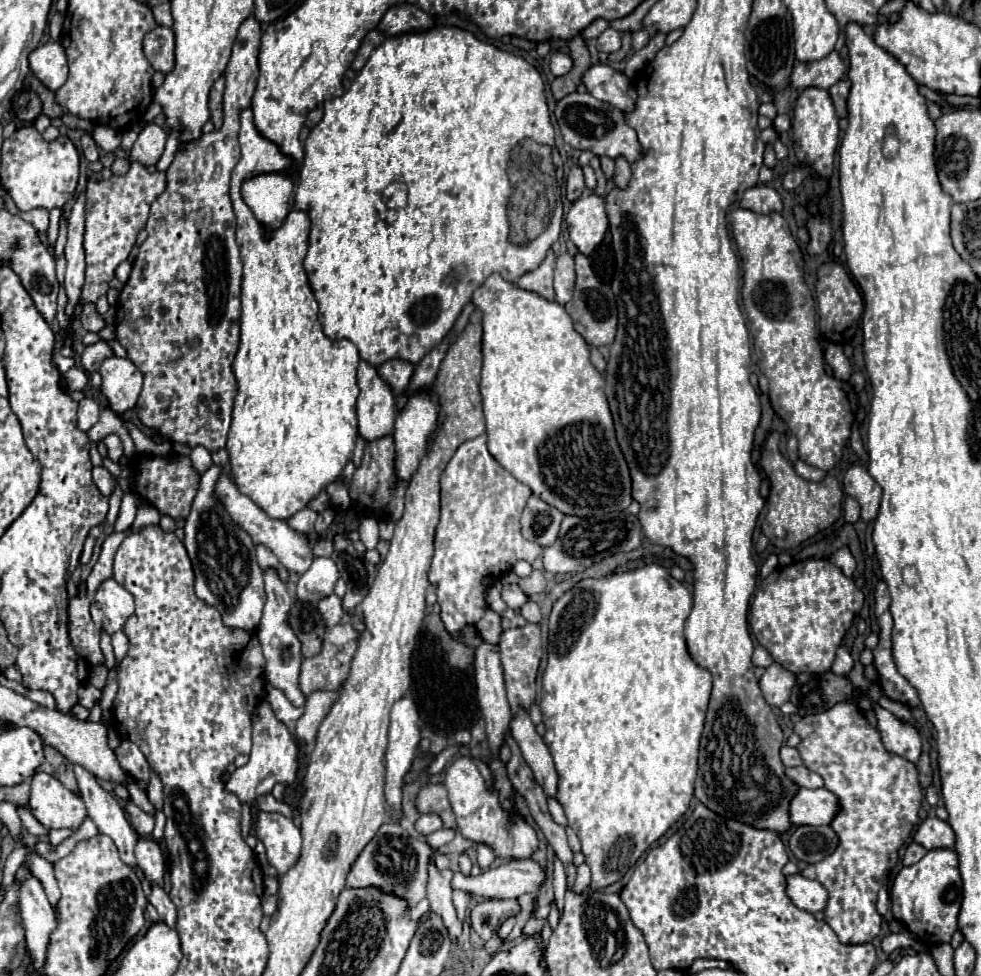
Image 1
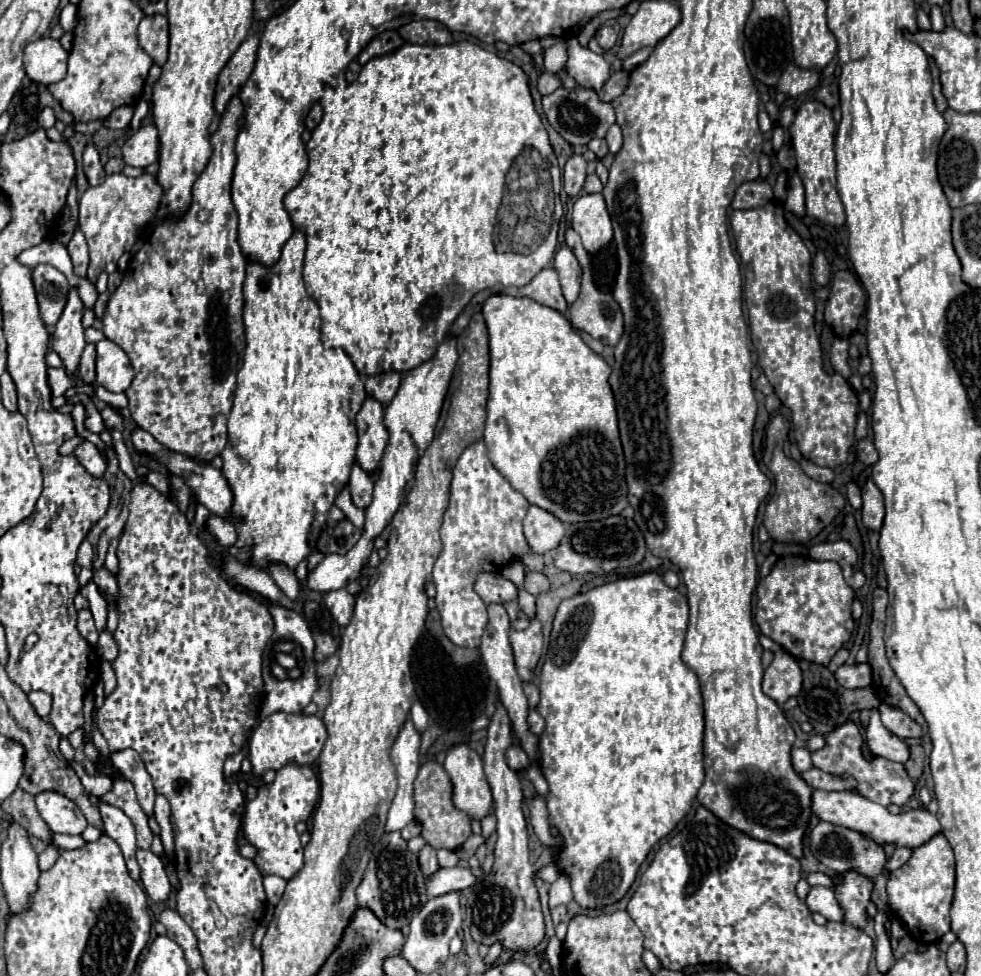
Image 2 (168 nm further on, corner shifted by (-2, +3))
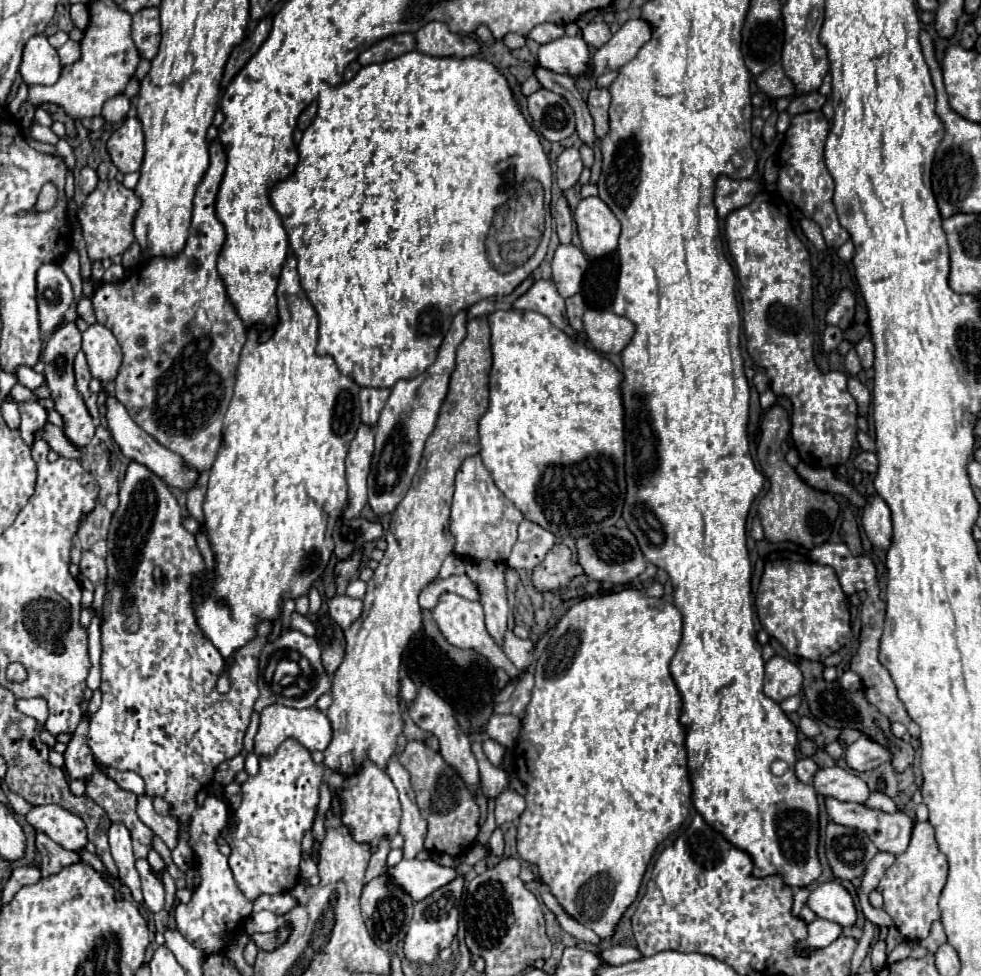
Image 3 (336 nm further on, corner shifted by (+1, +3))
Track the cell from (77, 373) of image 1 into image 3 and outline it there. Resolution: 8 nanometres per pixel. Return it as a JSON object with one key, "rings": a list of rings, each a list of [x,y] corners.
{"rings":[[[19,367],[19,369],[17,369],[17,379],[19,379],[21,385],[29,387],[31,391],[39,389],[41,385],[45,385],[45,375],[33,371],[31,367]]]}

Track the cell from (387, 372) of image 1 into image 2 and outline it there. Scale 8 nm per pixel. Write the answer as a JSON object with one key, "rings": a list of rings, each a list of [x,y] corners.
{"rings":[[[382,373],[366,379],[366,393],[384,407],[394,399],[400,387],[400,373]]]}

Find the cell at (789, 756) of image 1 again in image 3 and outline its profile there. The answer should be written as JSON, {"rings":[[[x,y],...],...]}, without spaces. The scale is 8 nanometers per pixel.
{"rings":[[[803,757],[795,763],[795,773],[797,773],[799,781],[803,781],[803,783],[811,783],[811,777],[815,771],[817,771],[817,765],[811,757]]]}

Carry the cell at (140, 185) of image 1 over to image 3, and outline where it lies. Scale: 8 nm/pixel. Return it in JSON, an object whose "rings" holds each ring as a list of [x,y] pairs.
{"rings":[[[105,179],[97,183],[95,191],[85,197],[83,205],[77,211],[91,261],[103,261],[103,259],[121,255],[135,241],[133,219],[139,209],[141,209],[141,199],[137,199],[133,189],[127,189],[123,183],[115,179]]]}

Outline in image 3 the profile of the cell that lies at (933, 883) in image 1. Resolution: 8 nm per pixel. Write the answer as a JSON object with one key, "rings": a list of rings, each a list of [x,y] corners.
{"rings":[[[929,821],[917,823],[907,851],[897,855],[895,865],[891,865],[885,871],[877,887],[877,891],[883,895],[883,901],[885,901],[883,909],[891,915],[891,919],[895,921],[895,927],[899,929],[905,941],[915,943],[929,935],[933,921],[941,917],[939,895],[945,887],[945,881],[947,881],[947,857],[937,847],[935,831]]]}

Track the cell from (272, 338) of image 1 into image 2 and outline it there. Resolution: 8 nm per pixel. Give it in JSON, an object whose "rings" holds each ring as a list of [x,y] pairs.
{"rings":[[[294,231],[276,265],[260,267],[260,263],[248,263],[243,286],[246,351],[228,417],[228,443],[220,457],[222,475],[234,495],[228,521],[238,531],[236,547],[250,549],[248,563],[258,569],[280,563],[294,571],[300,561],[316,551],[316,545],[310,545],[310,541],[326,525],[328,511],[336,495],[346,487],[354,465],[358,443],[356,415],[366,399],[364,381],[348,355],[342,349],[322,347],[320,311],[302,281],[304,251],[306,239],[300,231]]]}

